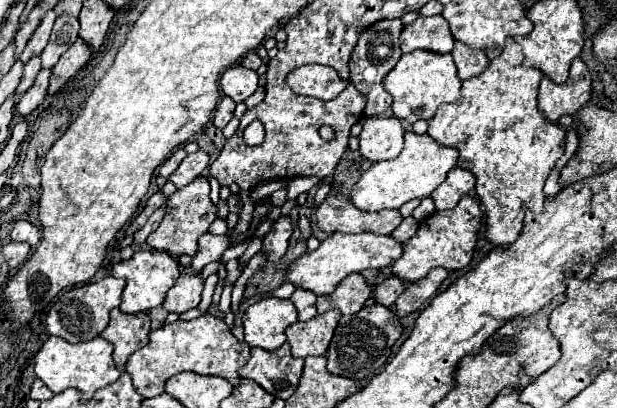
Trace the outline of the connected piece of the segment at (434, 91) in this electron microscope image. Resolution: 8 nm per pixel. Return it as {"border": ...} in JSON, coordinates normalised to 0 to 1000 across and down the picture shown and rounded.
{"border":[[[673,120],[656,130],[637,174],[621,199],[624,218],[637,233],[637,277],[640,287],[673,301],[679,292],[699,292],[705,272],[721,252],[744,248],[744,208],[747,194],[741,189],[737,150],[728,130],[702,130],[692,120]]]}

